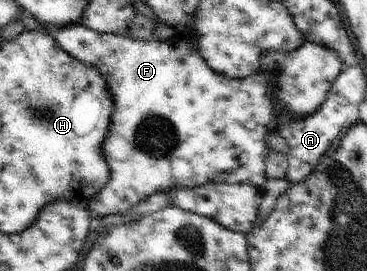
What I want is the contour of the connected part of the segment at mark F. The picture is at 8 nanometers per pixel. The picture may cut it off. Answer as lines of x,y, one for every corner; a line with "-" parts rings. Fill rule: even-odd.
79,24
45,28
44,32
52,34
70,56
94,66
105,76
114,100
110,130
102,144
102,156
110,167
110,180
88,202
93,215
104,218
126,215
130,208
138,206
148,196
168,192
170,188
198,188
216,182
252,184
262,190
267,180
266,158
271,149
266,142
267,135
277,134
282,116
284,120
306,120
306,116
314,116
342,70
342,60
334,50
306,40
294,52
266,52
256,76
231,79
215,72
198,48
189,46
186,40
176,36
164,41
152,37
133,39
99,33

